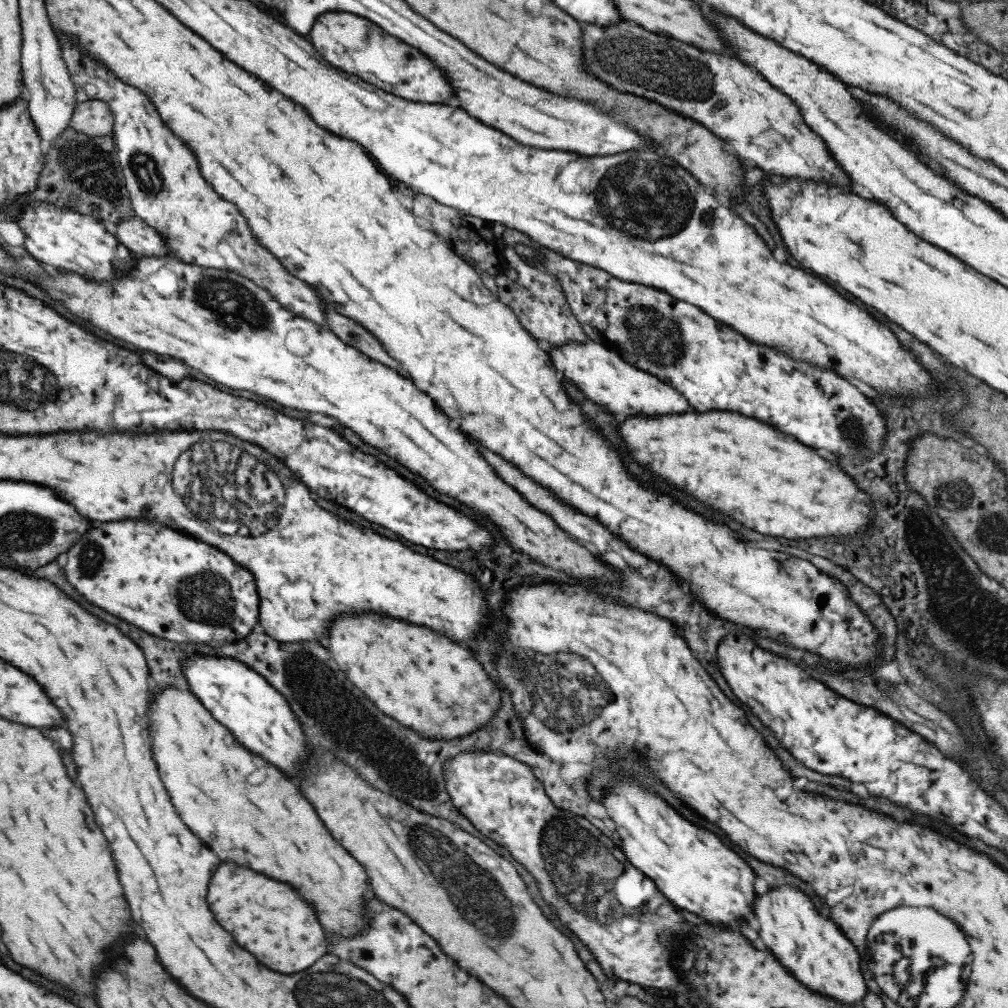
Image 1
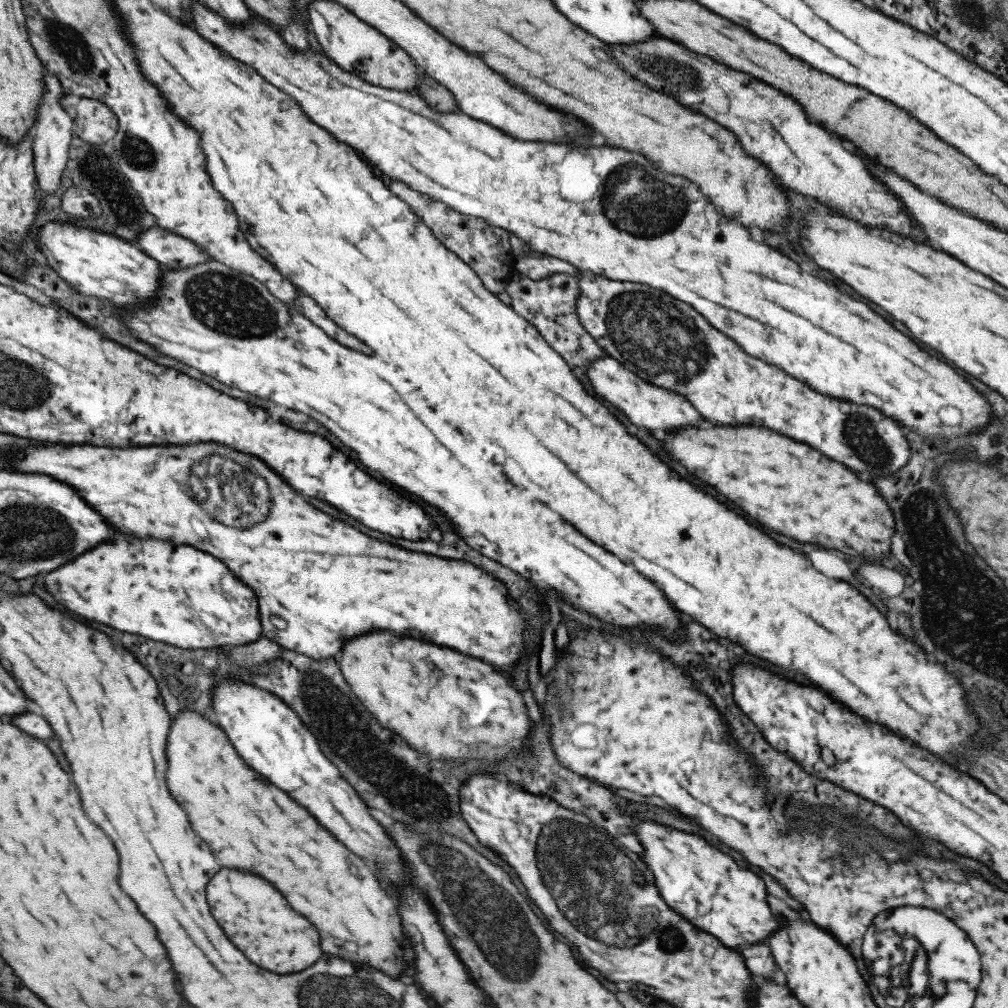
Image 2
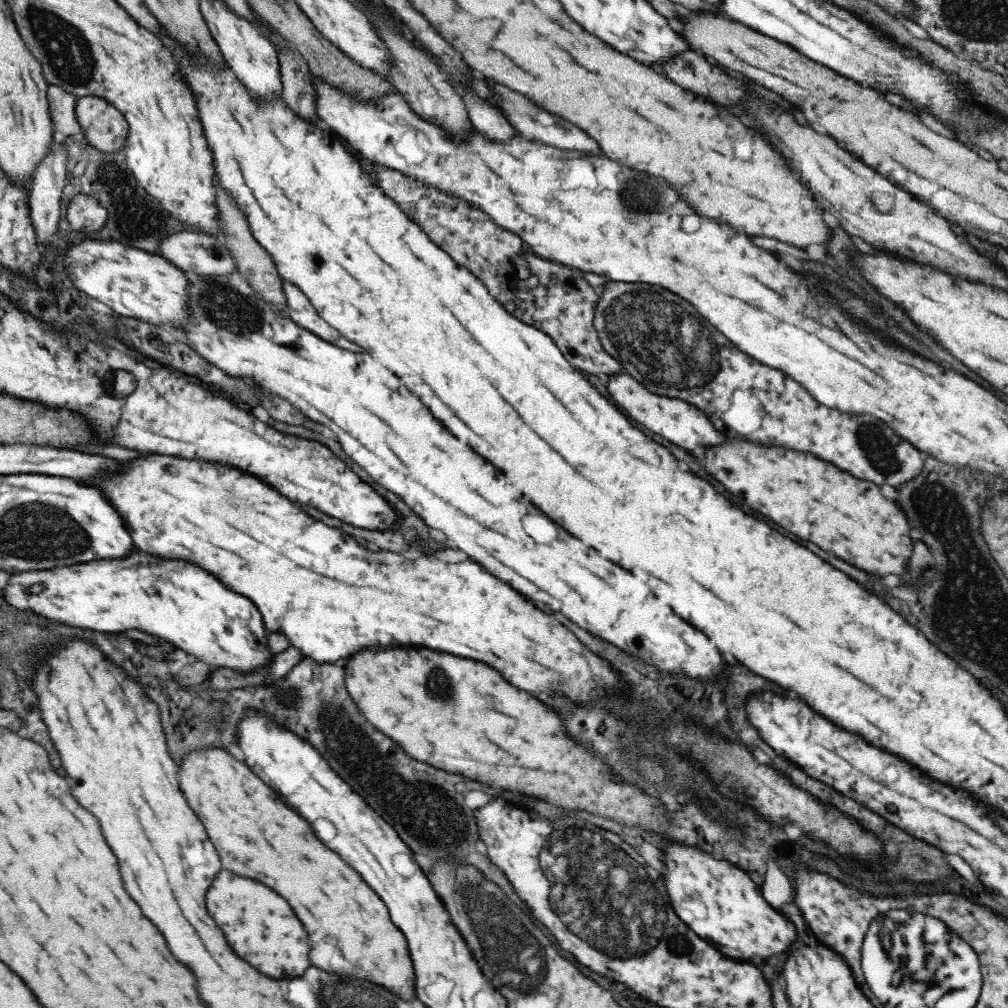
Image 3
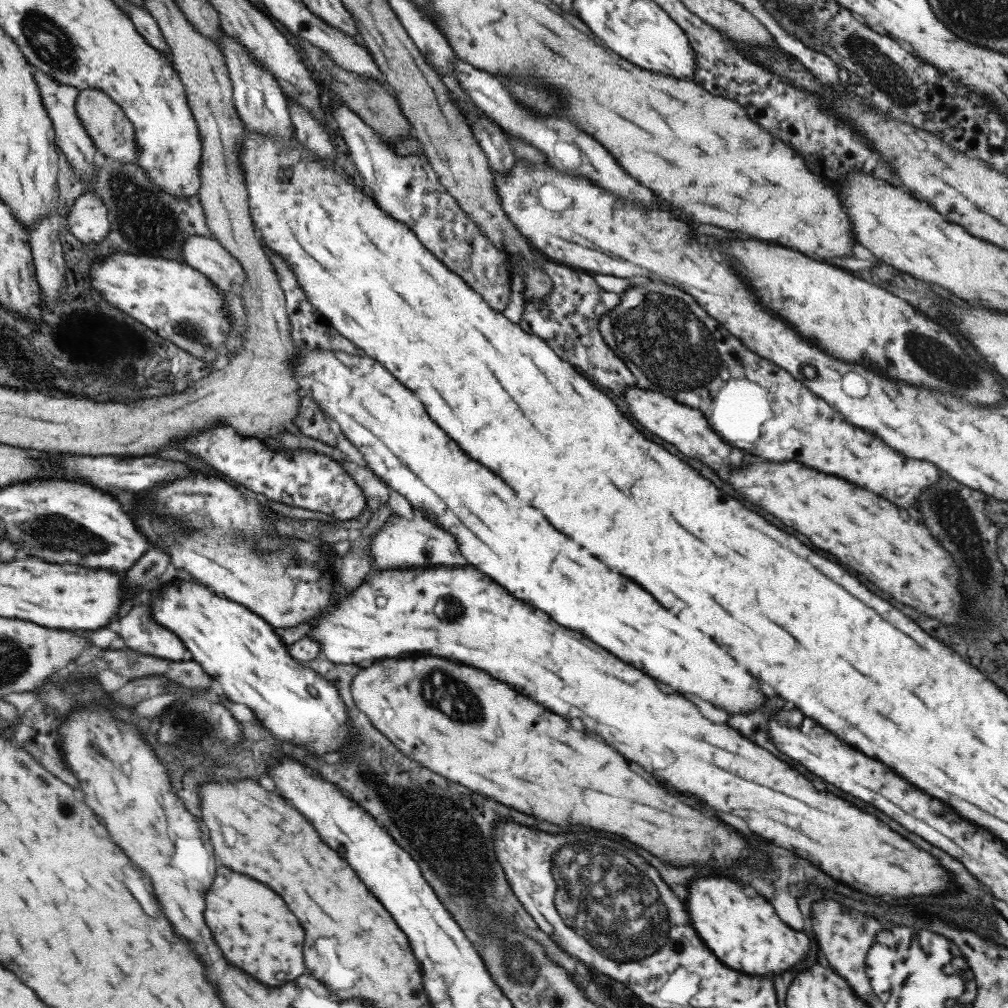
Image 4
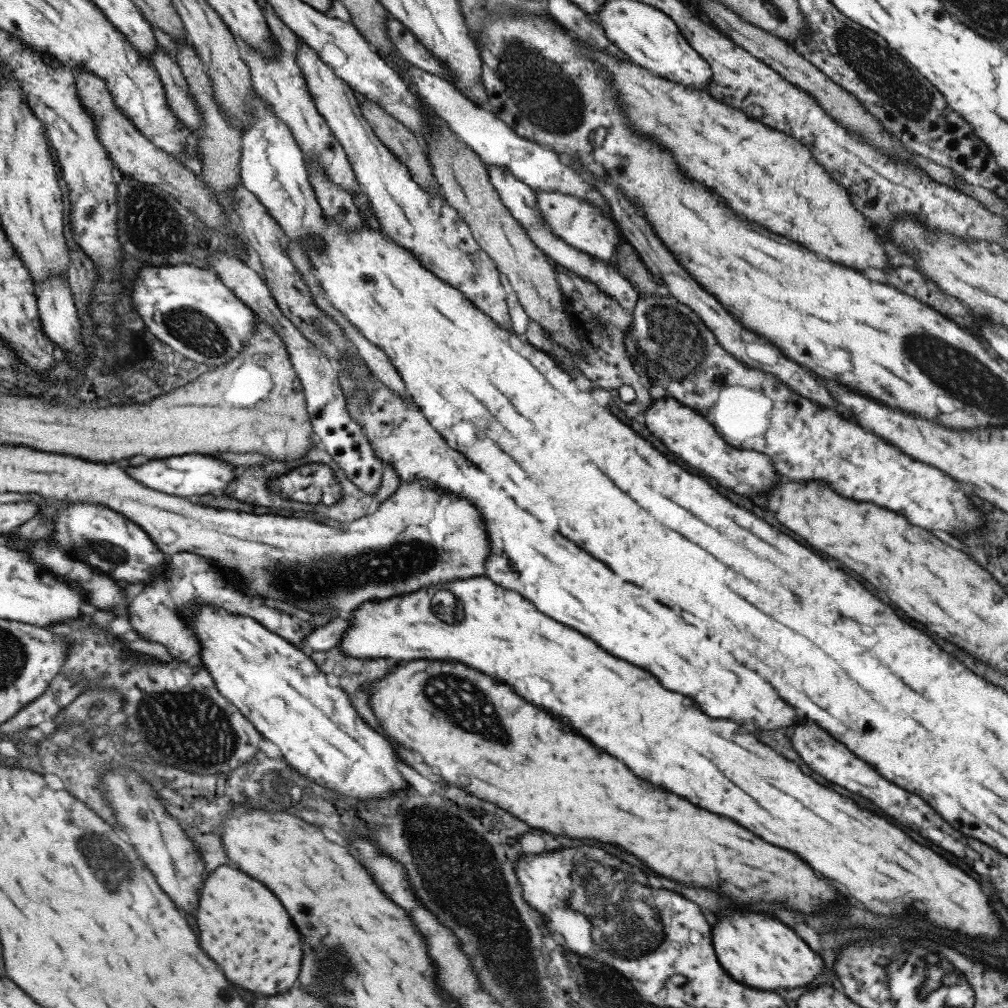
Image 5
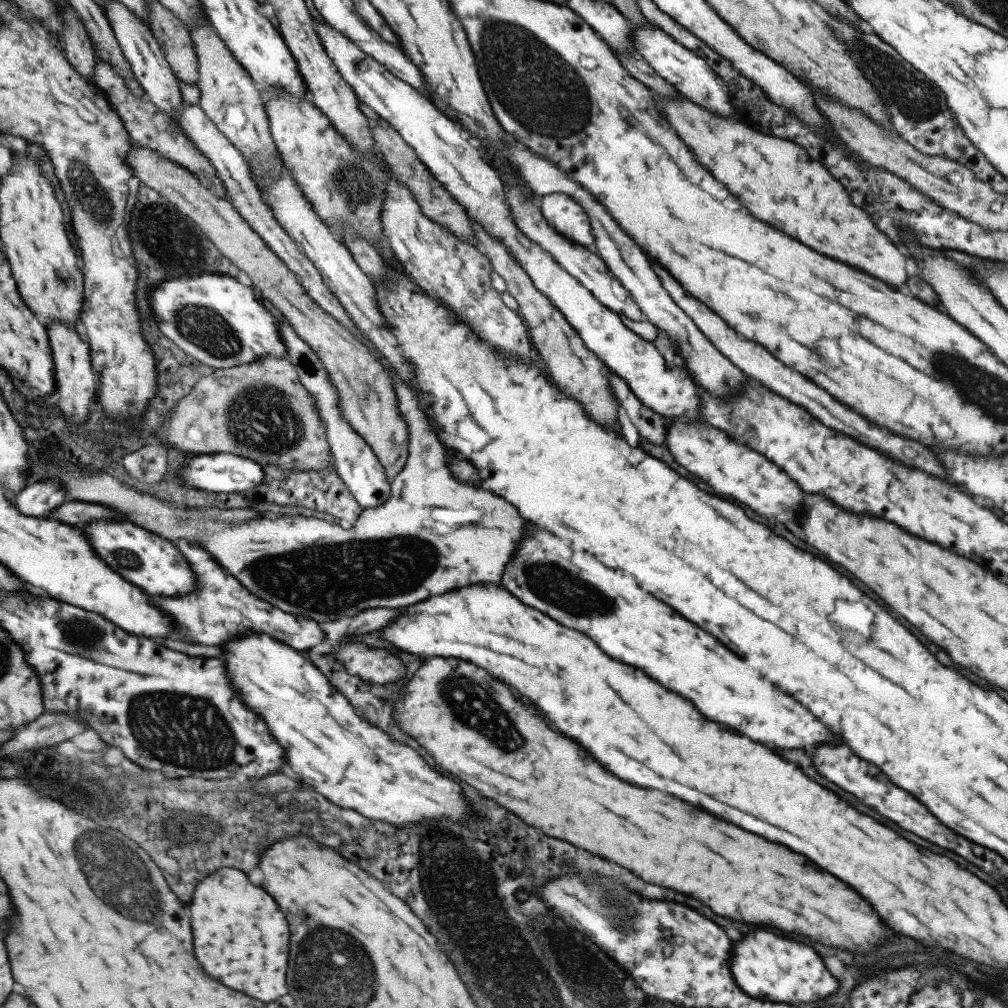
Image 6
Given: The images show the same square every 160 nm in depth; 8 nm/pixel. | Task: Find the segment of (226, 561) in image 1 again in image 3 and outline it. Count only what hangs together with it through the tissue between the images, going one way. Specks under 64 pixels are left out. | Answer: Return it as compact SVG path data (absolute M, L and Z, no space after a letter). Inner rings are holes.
M131 552L123 560L93 560L75 566L63 566L49 570L28 570L11 573L2 588L3 600L17 610L33 610L43 618L57 620L67 626L97 630L97 632L123 632L139 630L171 643L199 662L237 672L267 666L272 654L266 647L267 634L261 615L255 606L240 594L223 586L210 572L197 568L196 564L181 560L165 560L153 554Z

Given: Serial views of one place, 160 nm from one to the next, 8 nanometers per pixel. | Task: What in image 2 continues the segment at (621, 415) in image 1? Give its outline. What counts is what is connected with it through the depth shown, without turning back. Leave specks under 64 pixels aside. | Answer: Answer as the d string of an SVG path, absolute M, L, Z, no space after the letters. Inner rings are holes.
M606 355L596 358L590 362L585 370L587 370L587 380L591 382L593 390L605 398L609 404L613 404L619 412L623 412L631 424L647 428L647 430L677 430L677 428L685 428L685 426L701 426L703 418L699 416L697 410L693 410L693 406L679 394L673 394L669 390L663 388L655 388L647 382L641 382L635 374L631 374L629 370L625 370L620 362Z

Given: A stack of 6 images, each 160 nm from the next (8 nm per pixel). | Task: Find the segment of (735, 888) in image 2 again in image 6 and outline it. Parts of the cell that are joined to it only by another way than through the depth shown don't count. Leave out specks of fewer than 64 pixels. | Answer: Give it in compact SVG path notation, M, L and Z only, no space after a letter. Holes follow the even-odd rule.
M763 930L749 932L741 942L733 942L731 974L747 996L789 1005L827 998L835 994L838 987L837 980L825 970L821 958L809 946L779 938Z

